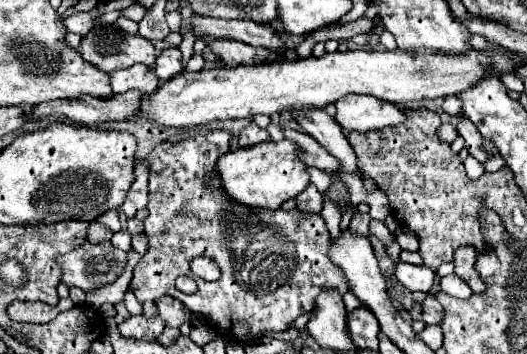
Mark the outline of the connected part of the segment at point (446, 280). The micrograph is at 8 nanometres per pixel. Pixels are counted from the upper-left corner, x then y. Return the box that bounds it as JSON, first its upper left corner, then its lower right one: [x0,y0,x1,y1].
[440,273,472,299]

